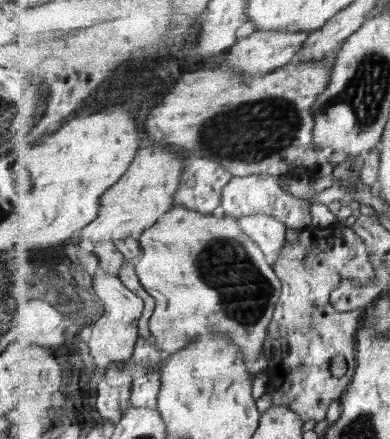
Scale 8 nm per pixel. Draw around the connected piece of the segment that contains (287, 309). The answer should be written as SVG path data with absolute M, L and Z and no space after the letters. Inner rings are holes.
M334 220L326 227L310 225L299 233L298 244L284 248L279 259L272 264L276 275L283 282L283 293L269 329L270 359L264 370L269 383L265 393L272 399L272 405L292 408L304 422L326 420L332 403L340 400L353 382L357 370L357 333L368 313L367 308L358 308L352 313L343 314L330 303L330 296L344 279L374 282L374 267L370 263L367 243L351 226L344 226L340 220ZM336 355L343 355L347 363L347 371L341 378L334 377L330 371L330 359Z

